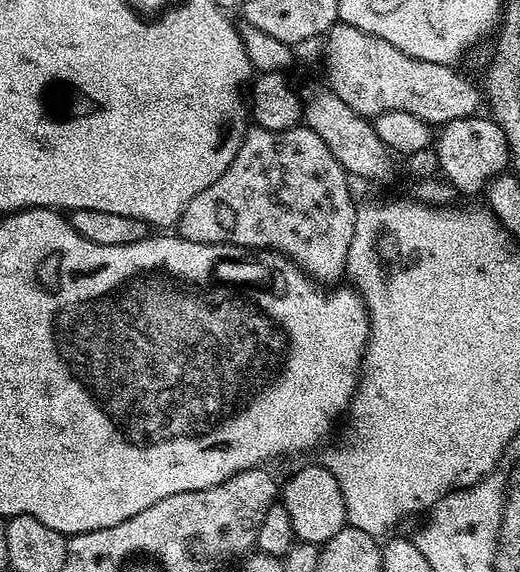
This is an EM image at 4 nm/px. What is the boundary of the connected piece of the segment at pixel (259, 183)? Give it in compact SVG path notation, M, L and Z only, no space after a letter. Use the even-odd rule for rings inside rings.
M253 126L246 131L245 141L239 146L231 166L222 168L221 176L215 178L207 190L199 190L199 194L185 204L179 235L191 242L234 244L240 248L280 252L288 260L294 260L318 285L333 286L340 281L337 280L340 276L346 275L347 250L351 250L351 238L355 234L358 205L353 204L349 183L349 173L335 162L335 154L331 154L327 142L323 142L315 130L298 126L276 132Z

